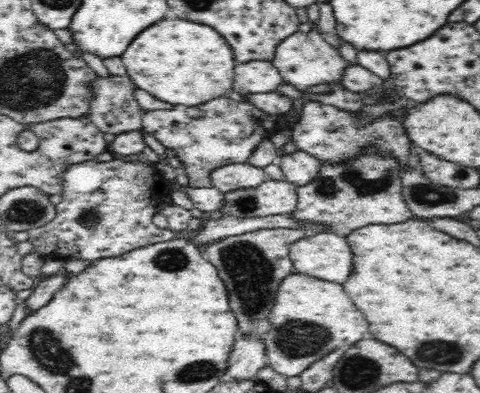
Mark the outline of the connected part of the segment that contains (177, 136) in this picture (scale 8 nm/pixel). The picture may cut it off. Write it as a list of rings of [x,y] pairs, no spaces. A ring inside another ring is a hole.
[[[218,97],[218,99],[214,99],[214,101],[208,101],[208,103],[204,103],[204,105],[196,105],[196,107],[184,107],[184,105],[182,105],[182,107],[180,107],[180,105],[178,105],[178,107],[174,107],[174,109],[156,109],[156,110],[154,110],[154,111],[147,111],[147,112],[146,112],[146,113],[144,113],[144,114],[142,114],[142,117],[141,117],[141,122],[142,122],[142,125],[143,125],[143,127],[142,127],[142,128],[143,128],[143,131],[147,131],[147,132],[148,132],[148,133],[151,133],[151,134],[152,134],[152,135],[153,135],[153,136],[154,136],[154,137],[156,137],[156,138],[158,138],[158,141],[160,141],[160,143],[162,143],[162,145],[164,145],[164,147],[165,147],[165,148],[168,148],[168,149],[172,149],[172,151],[174,151],[174,153],[176,153],[176,155],[175,155],[175,157],[177,157],[177,158],[178,158],[178,159],[179,159],[179,160],[180,160],[180,161],[181,161],[181,162],[182,162],[182,163],[184,163],[184,165],[185,165],[185,168],[183,168],[183,169],[184,169],[184,173],[186,173],[186,176],[188,176],[188,186],[192,186],[192,187],[194,187],[194,188],[209,188],[209,187],[212,187],[212,186],[213,186],[213,185],[212,185],[212,182],[211,182],[211,173],[212,173],[212,171],[213,171],[213,169],[216,169],[216,168],[217,168],[217,167],[222,167],[222,166],[223,166],[223,165],[230,165],[230,164],[233,164],[233,163],[238,163],[238,162],[247,162],[247,161],[248,161],[248,160],[249,160],[249,157],[250,157],[250,155],[252,155],[252,152],[253,152],[253,151],[254,151],[254,148],[256,148],[256,147],[257,147],[257,145],[258,145],[258,143],[260,143],[260,141],[262,141],[262,140],[264,140],[264,139],[266,139],[266,138],[268,138],[268,137],[270,137],[270,136],[271,136],[271,134],[272,134],[272,133],[273,133],[273,132],[274,132],[274,131],[277,131],[277,130],[278,130],[278,129],[281,129],[281,128],[284,128],[284,127],[286,127],[286,125],[287,125],[287,120],[285,120],[285,117],[286,117],[286,116],[287,116],[287,115],[288,115],[288,114],[289,114],[289,113],[290,113],[290,112],[291,112],[291,111],[292,111],[292,110],[293,110],[293,107],[292,107],[292,109],[290,109],[290,111],[288,111],[288,113],[284,113],[284,114],[283,114],[283,115],[268,115],[268,114],[267,114],[267,113],[266,113],[266,112],[265,112],[265,111],[262,111],[262,110],[261,110],[261,109],[258,109],[258,108],[257,108],[257,107],[256,107],[256,106],[255,106],[255,105],[254,105],[254,104],[252,104],[252,103],[250,103],[250,101],[248,101],[248,102],[240,102],[240,101],[235,101],[235,100],[232,100],[232,99],[226,99],[226,97]]]

